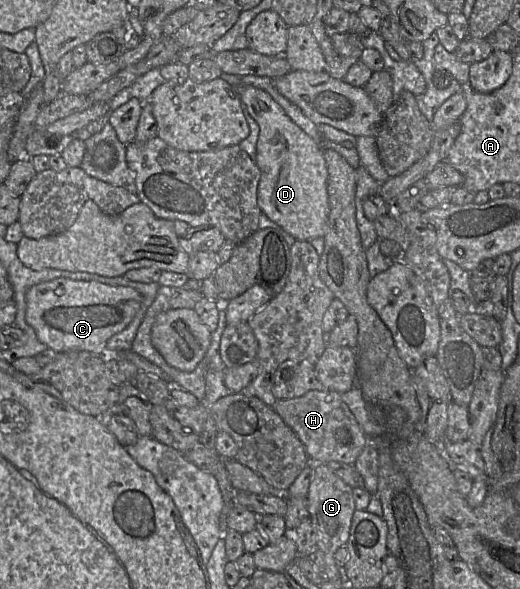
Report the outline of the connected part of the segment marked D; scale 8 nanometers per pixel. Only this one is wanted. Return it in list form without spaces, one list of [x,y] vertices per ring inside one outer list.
[[[251,85],[237,88],[242,103],[260,128],[256,164],[260,171],[257,202],[261,212],[296,240],[323,238],[329,215],[324,149],[286,115],[269,93]]]

